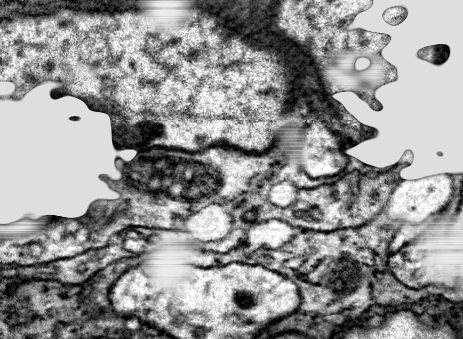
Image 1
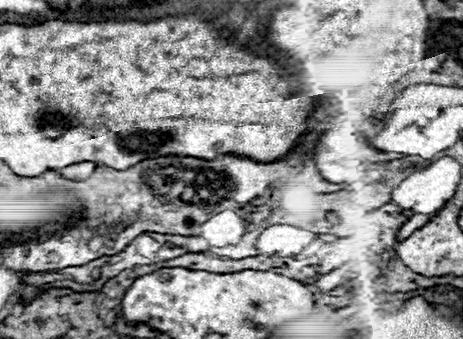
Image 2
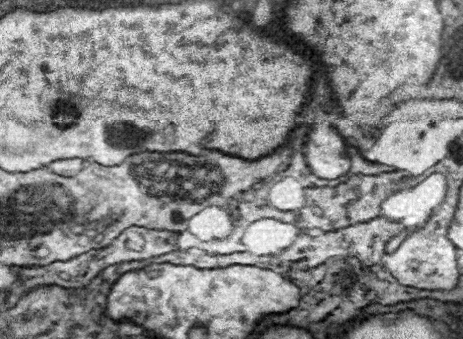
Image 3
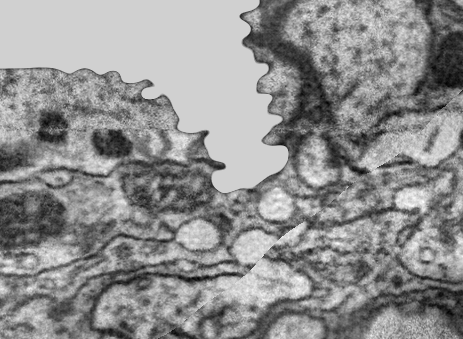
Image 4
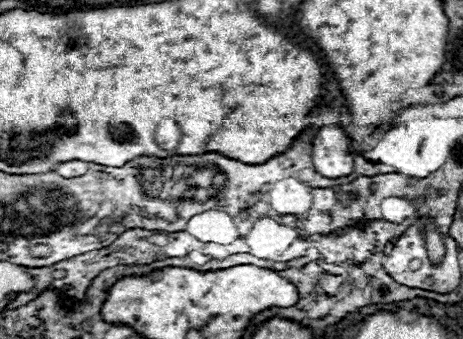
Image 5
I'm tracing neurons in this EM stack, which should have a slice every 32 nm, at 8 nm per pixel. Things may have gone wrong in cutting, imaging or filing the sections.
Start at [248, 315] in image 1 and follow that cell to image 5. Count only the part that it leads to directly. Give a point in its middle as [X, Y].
[161, 307]

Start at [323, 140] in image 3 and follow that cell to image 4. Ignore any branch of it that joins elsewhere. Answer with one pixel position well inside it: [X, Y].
[316, 165]

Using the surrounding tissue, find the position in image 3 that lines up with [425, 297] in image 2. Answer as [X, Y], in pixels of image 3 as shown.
[414, 310]

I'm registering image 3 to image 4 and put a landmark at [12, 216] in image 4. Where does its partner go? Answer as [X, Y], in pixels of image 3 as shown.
[25, 207]

